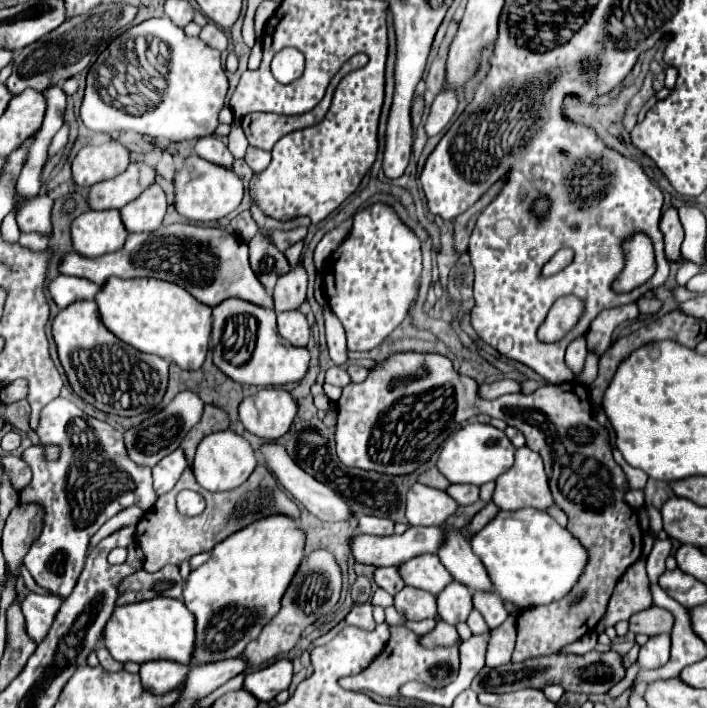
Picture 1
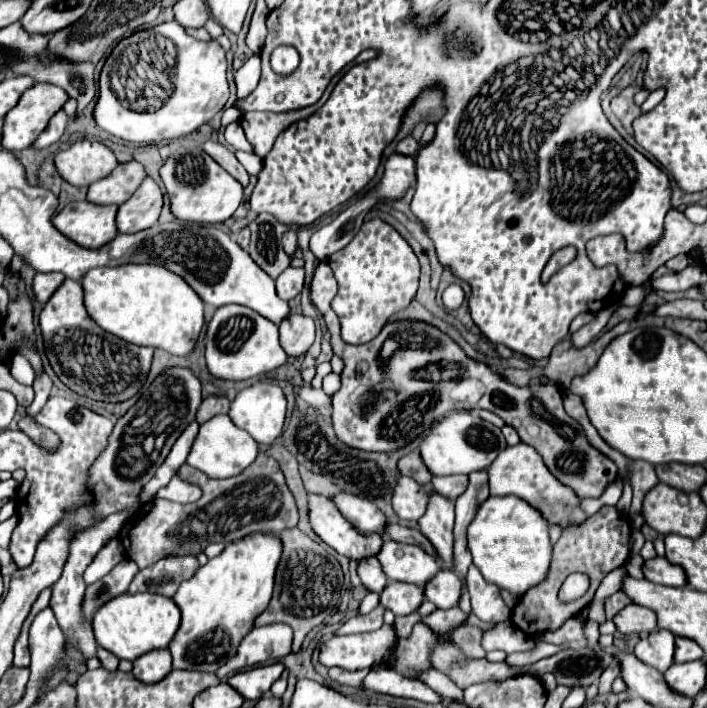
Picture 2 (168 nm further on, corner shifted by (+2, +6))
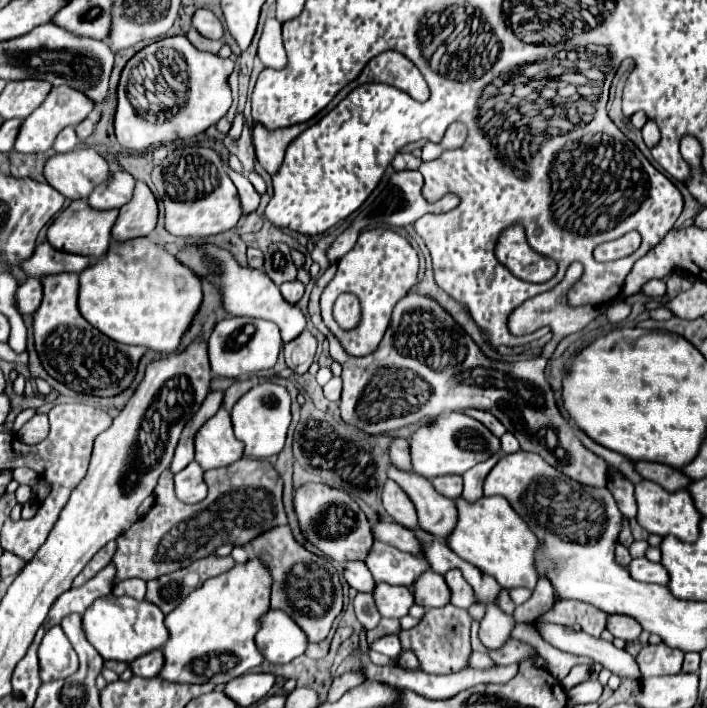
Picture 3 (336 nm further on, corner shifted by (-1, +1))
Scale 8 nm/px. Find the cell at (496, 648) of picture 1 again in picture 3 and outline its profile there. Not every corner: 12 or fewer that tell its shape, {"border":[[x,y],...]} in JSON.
{"border":[[471,652],[469,666],[495,666],[485,652]]}

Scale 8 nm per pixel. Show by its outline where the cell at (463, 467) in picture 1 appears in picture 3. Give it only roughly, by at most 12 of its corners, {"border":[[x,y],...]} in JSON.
{"border":[[461,412],[409,438],[413,472],[467,472],[499,438]]}

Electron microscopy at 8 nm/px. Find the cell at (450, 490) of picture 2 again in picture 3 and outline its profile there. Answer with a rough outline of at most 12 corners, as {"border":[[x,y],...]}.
{"border":[[447,474],[431,482],[451,500],[461,496],[463,478]]}

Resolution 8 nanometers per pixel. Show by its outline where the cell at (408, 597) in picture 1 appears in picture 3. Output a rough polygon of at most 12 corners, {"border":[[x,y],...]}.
{"border":[[375,584],[383,618],[403,618],[413,606],[407,586]]}

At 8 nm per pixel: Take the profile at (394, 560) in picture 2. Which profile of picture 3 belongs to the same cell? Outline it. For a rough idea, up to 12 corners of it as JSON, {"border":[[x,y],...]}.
{"border":[[373,542],[365,564],[375,582],[411,586],[425,558]]}

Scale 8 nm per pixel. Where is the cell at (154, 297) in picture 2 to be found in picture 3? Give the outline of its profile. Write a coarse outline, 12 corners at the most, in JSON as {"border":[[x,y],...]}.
{"border":[[147,236],[79,274],[79,312],[121,344],[177,350],[197,274]]}

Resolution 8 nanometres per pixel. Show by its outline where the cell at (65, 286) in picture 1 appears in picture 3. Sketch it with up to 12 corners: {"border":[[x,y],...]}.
{"border":[[27,278],[15,292],[21,316],[41,304],[39,278]]}

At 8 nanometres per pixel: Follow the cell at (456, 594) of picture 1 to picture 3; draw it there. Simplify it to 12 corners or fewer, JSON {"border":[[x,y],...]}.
{"border":[[421,574],[411,590],[415,604],[441,608],[451,598],[445,578]]}

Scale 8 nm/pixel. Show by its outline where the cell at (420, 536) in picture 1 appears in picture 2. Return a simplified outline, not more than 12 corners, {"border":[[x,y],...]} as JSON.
{"border":[[308,495],[310,525],[336,553],[380,553],[378,533],[348,523],[326,495]]}

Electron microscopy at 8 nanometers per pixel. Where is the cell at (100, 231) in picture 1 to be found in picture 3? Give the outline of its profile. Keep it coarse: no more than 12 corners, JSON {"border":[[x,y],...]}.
{"border":[[71,202],[47,228],[47,242],[101,258],[119,210]]}

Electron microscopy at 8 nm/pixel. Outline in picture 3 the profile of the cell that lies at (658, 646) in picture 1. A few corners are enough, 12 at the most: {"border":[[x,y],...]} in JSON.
{"border":[[645,646],[637,654],[643,678],[681,672],[683,652]]}

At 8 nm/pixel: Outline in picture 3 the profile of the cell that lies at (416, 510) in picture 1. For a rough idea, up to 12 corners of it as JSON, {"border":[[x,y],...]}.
{"border":[[391,480],[383,486],[383,508],[401,526],[413,530],[413,502]]}

